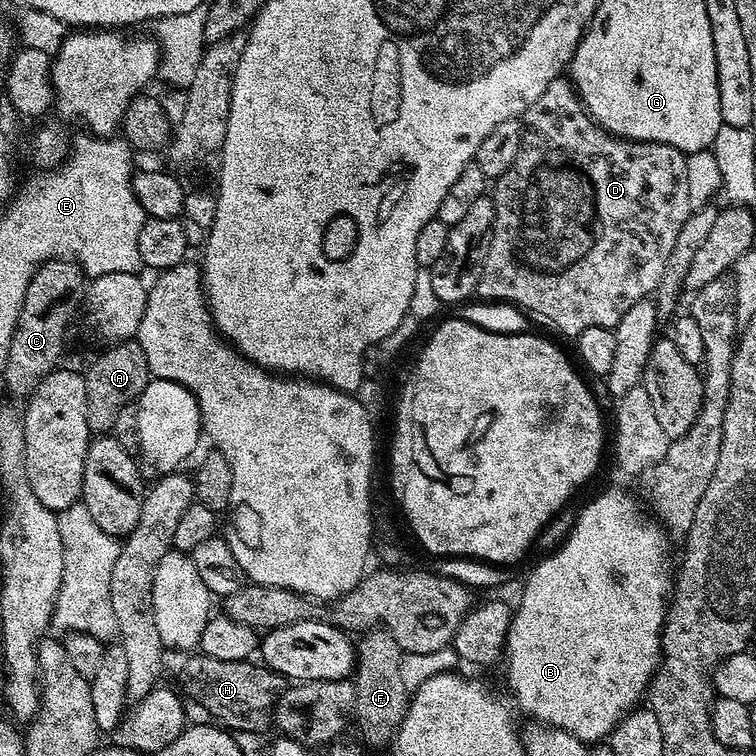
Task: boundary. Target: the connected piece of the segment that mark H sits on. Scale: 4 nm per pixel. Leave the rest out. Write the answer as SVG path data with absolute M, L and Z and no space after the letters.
M203 654L185 656L188 657L180 668L179 687L189 701L192 699L194 703L201 704L213 716L211 719L225 729L267 733L274 705L286 687L285 677L276 675L271 668L251 659L224 662L222 658L210 658Z

